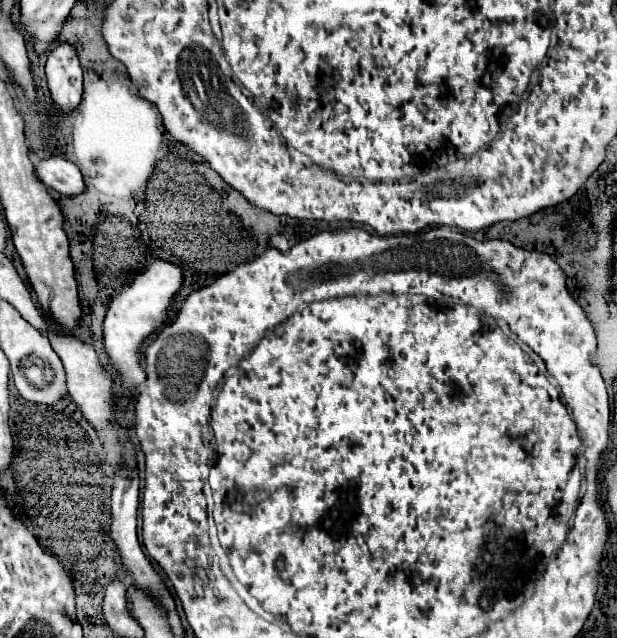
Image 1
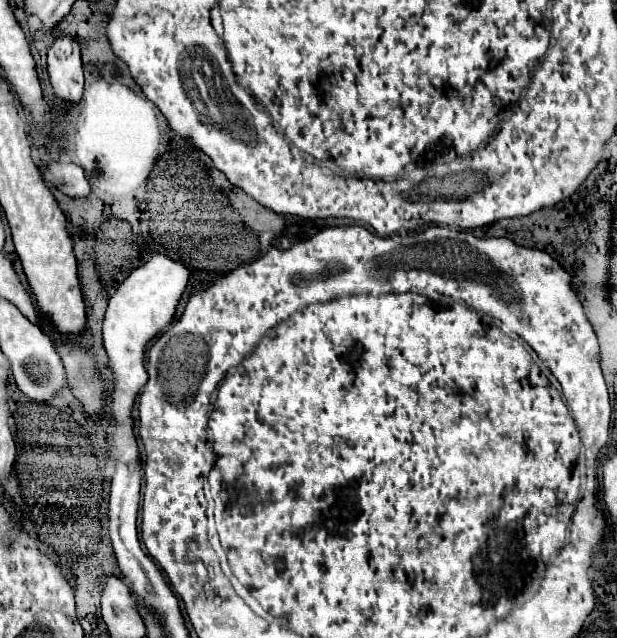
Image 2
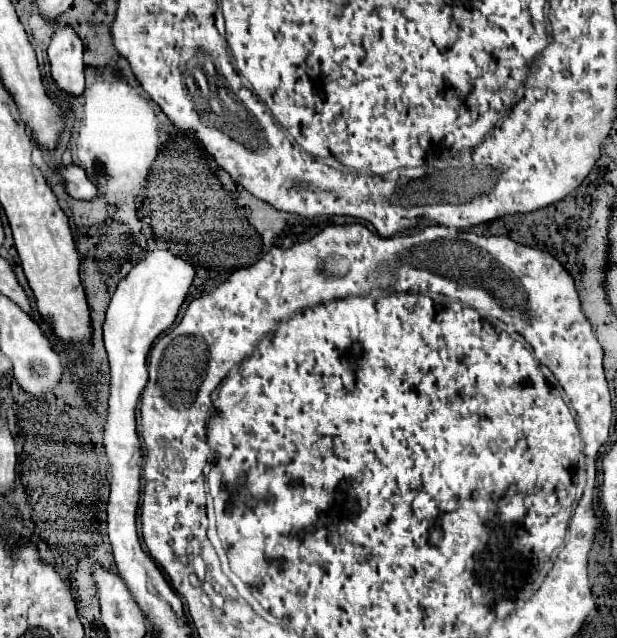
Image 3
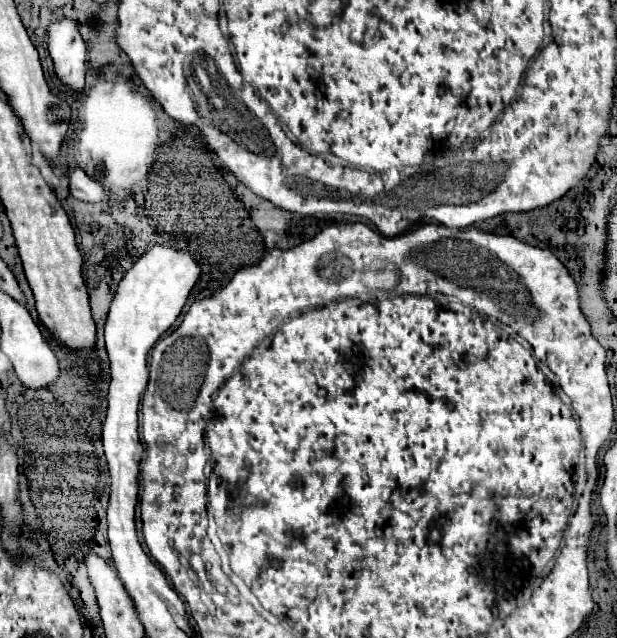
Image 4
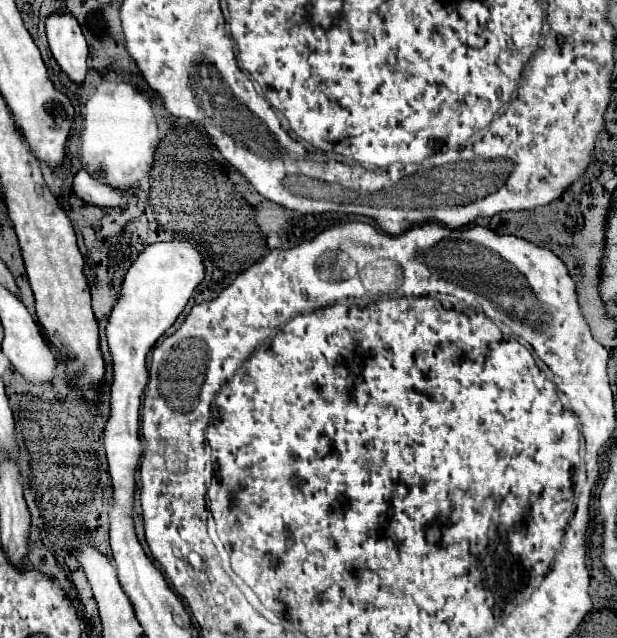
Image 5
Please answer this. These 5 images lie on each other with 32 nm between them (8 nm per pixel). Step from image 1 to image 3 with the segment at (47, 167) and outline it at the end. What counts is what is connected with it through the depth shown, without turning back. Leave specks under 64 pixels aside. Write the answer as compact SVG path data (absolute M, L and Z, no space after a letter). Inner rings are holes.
M66 166L64 170L60 170L60 176L66 180L66 192L72 198L96 200L100 196L100 190L96 188L94 182L88 180L88 176L86 176L86 172L82 172L82 168Z

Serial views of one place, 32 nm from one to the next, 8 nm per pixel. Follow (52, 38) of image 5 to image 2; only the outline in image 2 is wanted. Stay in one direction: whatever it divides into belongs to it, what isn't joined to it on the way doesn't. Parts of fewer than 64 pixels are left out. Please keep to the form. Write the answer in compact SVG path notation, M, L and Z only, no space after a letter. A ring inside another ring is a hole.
M58 32L48 50L48 74L54 92L64 102L78 102L84 90L82 54L76 36Z

